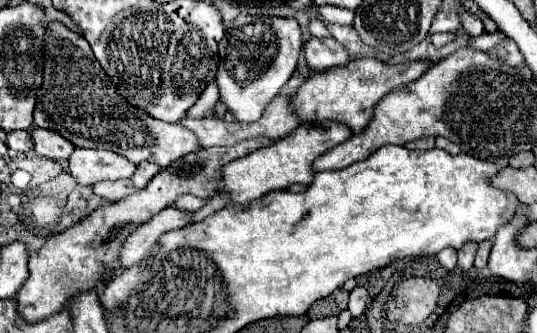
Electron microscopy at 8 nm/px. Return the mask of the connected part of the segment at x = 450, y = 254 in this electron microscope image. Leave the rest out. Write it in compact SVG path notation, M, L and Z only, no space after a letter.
M447 247L447 249L443 249L443 251L439 251L437 253L437 259L439 259L439 263L445 267L445 269L455 269L455 265L457 265L457 251L455 249L451 249L451 247Z

